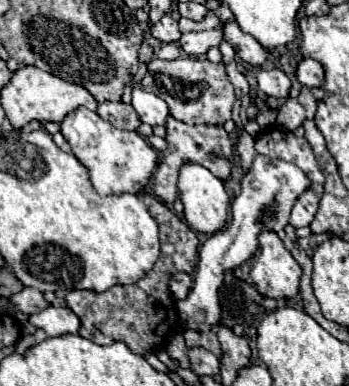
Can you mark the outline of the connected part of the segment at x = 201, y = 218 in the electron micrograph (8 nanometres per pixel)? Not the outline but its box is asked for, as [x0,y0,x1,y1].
[178,163,230,235]

